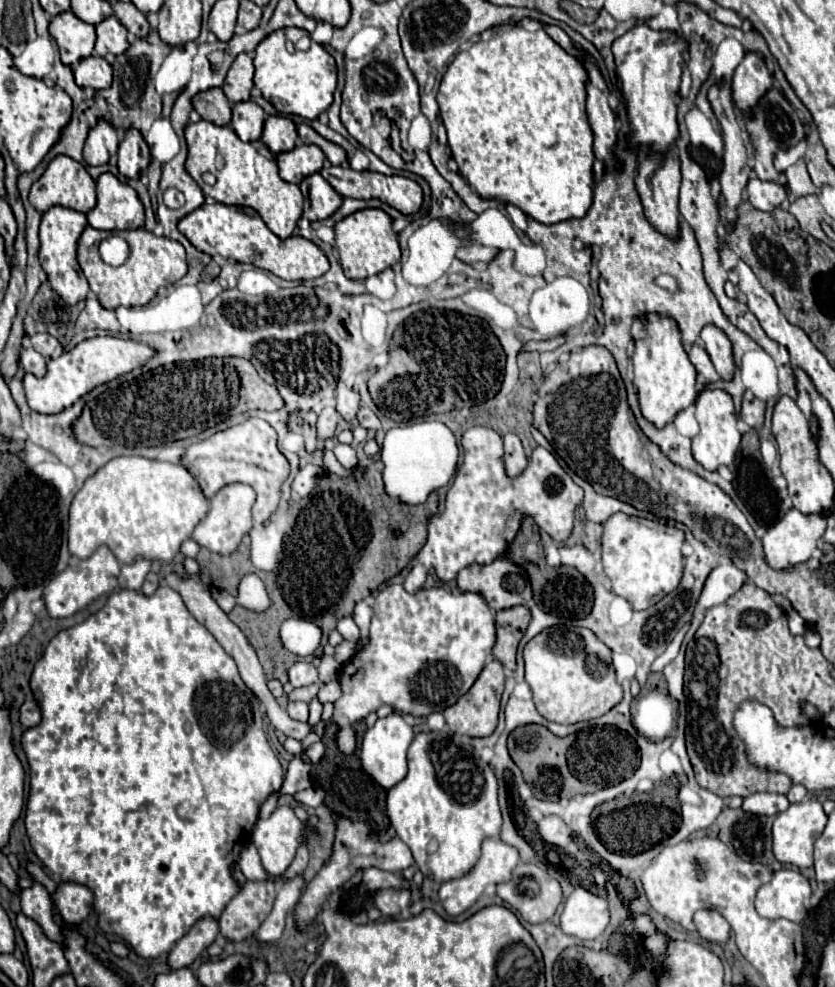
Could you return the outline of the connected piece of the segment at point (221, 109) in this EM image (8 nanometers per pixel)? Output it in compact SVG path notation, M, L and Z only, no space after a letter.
M219 87L195 95L193 105L195 105L195 111L201 115L201 119L205 119L213 125L229 125L231 123L231 105Z

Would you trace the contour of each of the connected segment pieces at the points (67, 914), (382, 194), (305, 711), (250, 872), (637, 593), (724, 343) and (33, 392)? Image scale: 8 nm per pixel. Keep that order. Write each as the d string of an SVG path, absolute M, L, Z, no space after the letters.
M59 883L51 895L57 911L67 923L81 923L91 913L93 893L79 883Z
M325 165L321 169L323 179L327 179L327 183L341 195L341 197L353 197L353 199L379 199L391 207L395 207L399 213L403 215L413 215L421 209L423 203L423 191L421 187L407 179L407 177L399 177L399 175L381 175L381 173L373 173L373 171L353 171L351 167L333 167L333 165Z
M301 701L289 703L287 705L287 713L295 721L307 721L307 717L309 717L309 705L307 703L301 703Z
M247 845L239 857L239 867L241 867L241 873L245 875L247 881L263 881L263 879L271 879L267 877L267 873L263 873L263 865L259 861L259 855L257 855L257 849L253 845Z
M556 453L554 455L569 473L571 479L585 491L585 499L583 499L585 517L593 523L605 521L599 543L601 543L603 571L611 581L611 591L615 595L625 597L635 611L647 609L659 597L671 593L683 577L683 555L681 555L681 545L685 541L683 531L679 531L677 527L659 523L659 521L649 521L643 517L629 517L629 515L641 515L641 513L637 509L631 509L631 505L627 505L623 501L615 501L615 497L597 495L591 489L591 485L587 485L587 481L583 481L581 477L575 477L575 473L571 471L565 461Z
M707 325L707 329L703 329L701 333L701 339L721 379L731 381L735 371L735 361L731 353L731 341L727 341L727 335L719 333L719 329L715 329L713 325Z
M119 337L85 339L75 349L65 351L61 357L47 361L45 377L39 379L35 375L25 375L23 385L25 385L29 407L33 411L45 413L45 415L61 413L63 409L67 409L75 401L79 401L85 393L93 391L97 385L103 385L121 375L127 375L133 369L145 365L153 357L155 357L153 347L133 341L133 339L119 339Z

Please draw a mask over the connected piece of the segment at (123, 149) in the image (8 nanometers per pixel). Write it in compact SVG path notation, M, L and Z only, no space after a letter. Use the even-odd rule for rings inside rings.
M129 129L119 143L119 173L127 179L137 179L151 163L149 147L137 129Z

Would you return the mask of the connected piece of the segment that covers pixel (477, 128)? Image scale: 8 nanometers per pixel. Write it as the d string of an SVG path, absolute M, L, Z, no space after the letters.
M511 25L509 29L499 29L489 41L477 41L477 43L471 43L469 49L459 51L441 79L437 101L439 101L439 109L441 109L441 121L447 129L447 145L451 149L451 157L455 159L459 173L469 181L471 187L475 187L479 191L481 197L485 197L485 199L491 197L491 199L501 199L505 203L513 203L527 217L531 217L539 223L545 223L545 225L555 225L561 221L585 217L585 213L589 211L591 201L593 201L593 187L595 187L593 161L595 161L595 155L593 155L593 131L591 131L587 111L585 111L583 65L579 65L577 57L569 55L563 47L559 47L545 33L545 29L527 31L521 25Z

